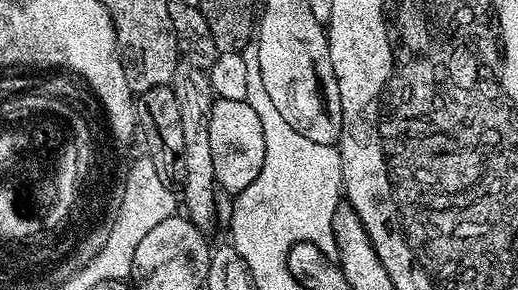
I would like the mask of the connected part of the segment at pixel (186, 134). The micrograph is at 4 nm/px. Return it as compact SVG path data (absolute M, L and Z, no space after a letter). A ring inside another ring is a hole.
M181 62L169 87L173 94L177 94L177 110L181 114L181 139L185 141L185 182L181 185L181 208L187 219L207 234L215 224L217 185L213 174L213 150L209 146L209 118L217 97L211 89L210 75L194 62Z

